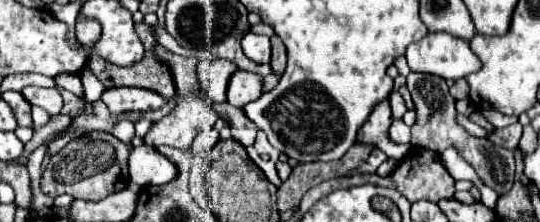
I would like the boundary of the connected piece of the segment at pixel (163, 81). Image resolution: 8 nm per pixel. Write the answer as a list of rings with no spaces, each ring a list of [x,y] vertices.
[[[144,22],[135,23],[135,33],[139,35],[141,43],[145,45],[145,57],[131,65],[131,67],[117,67],[113,63],[103,61],[97,55],[91,55],[87,61],[87,67],[91,69],[91,73],[105,85],[105,89],[113,89],[113,87],[139,87],[143,89],[151,89],[155,93],[159,93],[168,100],[176,94],[171,73],[165,65],[161,65],[155,57],[153,57],[153,45],[155,45],[155,35],[151,31],[149,25]]]

